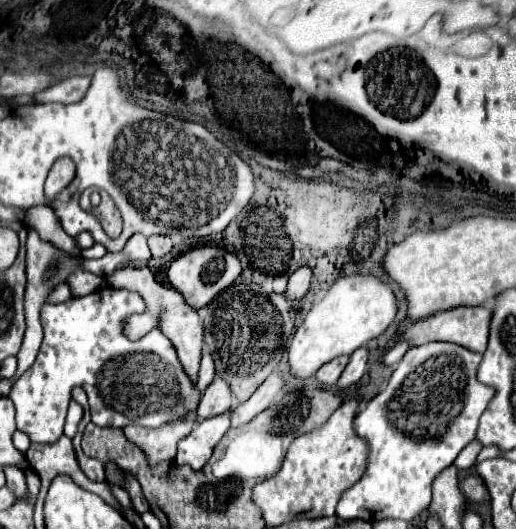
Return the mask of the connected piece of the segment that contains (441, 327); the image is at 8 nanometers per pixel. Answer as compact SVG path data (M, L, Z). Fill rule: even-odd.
M455 307L449 311L435 313L423 321L417 321L415 325L407 327L401 339L409 339L413 345L423 345L429 341L451 341L457 345L463 345L471 351L483 353L487 349L489 339L489 323L491 323L491 309L487 307Z

